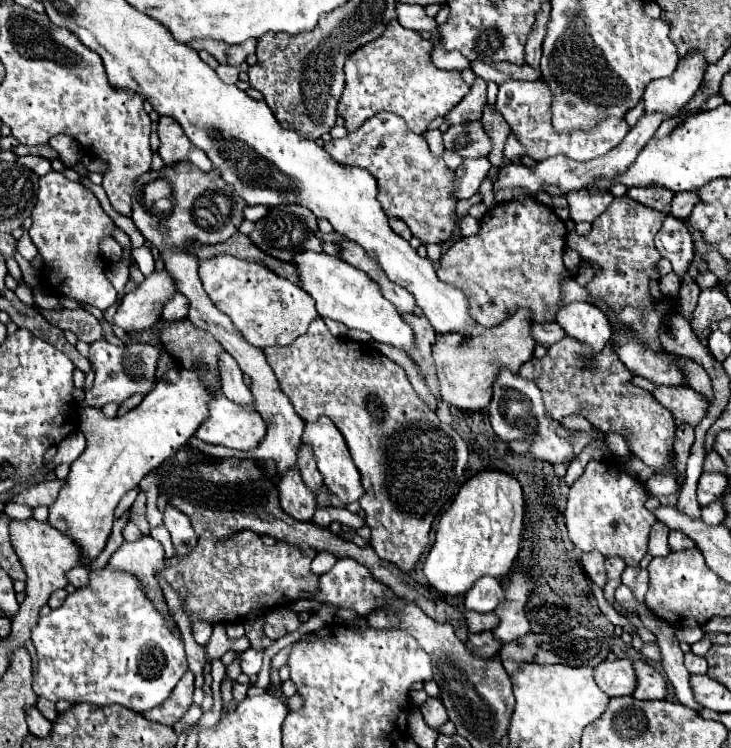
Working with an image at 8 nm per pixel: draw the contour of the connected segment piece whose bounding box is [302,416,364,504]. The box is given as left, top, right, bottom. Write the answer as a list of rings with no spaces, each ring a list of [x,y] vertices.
[[[322,416],[316,422],[306,422],[304,424],[302,442],[312,448],[314,458],[316,458],[316,464],[318,464],[318,470],[322,472],[328,490],[334,496],[338,496],[338,500],[342,504],[356,502],[364,494],[364,488],[360,484],[360,474],[358,474],[358,470],[356,470],[356,466],[354,466],[354,462],[350,458],[350,452],[346,450],[346,442],[344,442],[340,430],[334,426],[334,422],[330,422],[330,418]]]

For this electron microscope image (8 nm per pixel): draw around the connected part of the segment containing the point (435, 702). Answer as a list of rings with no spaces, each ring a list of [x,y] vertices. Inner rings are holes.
[[[428,698],[428,700],[422,704],[422,716],[424,716],[424,722],[426,722],[432,730],[438,730],[442,724],[448,722],[446,708],[444,708],[444,704],[442,704],[438,698]]]

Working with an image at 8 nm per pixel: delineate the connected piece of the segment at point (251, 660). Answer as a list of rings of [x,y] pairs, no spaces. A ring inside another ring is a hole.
[[[248,648],[248,650],[242,654],[242,672],[248,674],[248,676],[258,674],[258,672],[260,672],[260,666],[262,666],[262,658],[264,658],[264,650]]]

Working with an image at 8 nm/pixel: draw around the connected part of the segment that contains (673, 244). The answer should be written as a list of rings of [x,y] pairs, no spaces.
[[[668,214],[662,222],[662,228],[656,234],[656,246],[658,246],[658,252],[672,262],[674,272],[678,276],[684,276],[684,272],[688,270],[688,264],[694,258],[694,246],[682,220]]]

